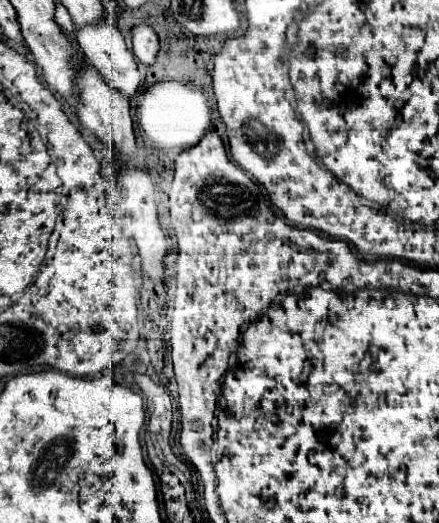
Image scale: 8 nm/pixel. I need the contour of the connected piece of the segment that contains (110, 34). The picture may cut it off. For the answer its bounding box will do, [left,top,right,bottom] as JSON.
[77,17,139,99]

